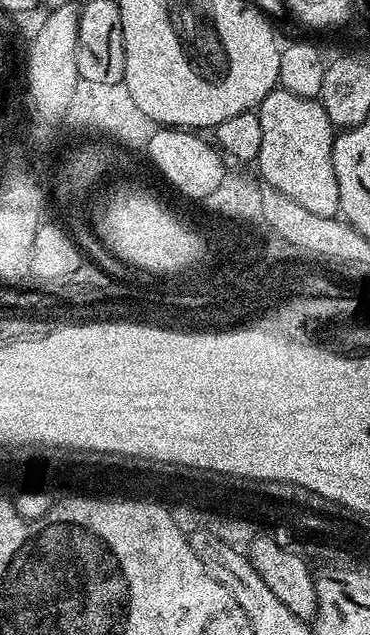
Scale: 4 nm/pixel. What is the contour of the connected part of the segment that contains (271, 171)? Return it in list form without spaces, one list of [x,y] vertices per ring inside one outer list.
[[[279,86],[263,98],[256,111],[260,118],[260,130],[264,130],[264,138],[260,138],[256,167],[262,171],[265,183],[277,192],[288,194],[288,198],[300,202],[304,210],[312,210],[312,214],[337,217],[340,212],[340,186],[336,182],[336,170],[332,166],[336,129],[324,106],[317,99],[300,98]]]

